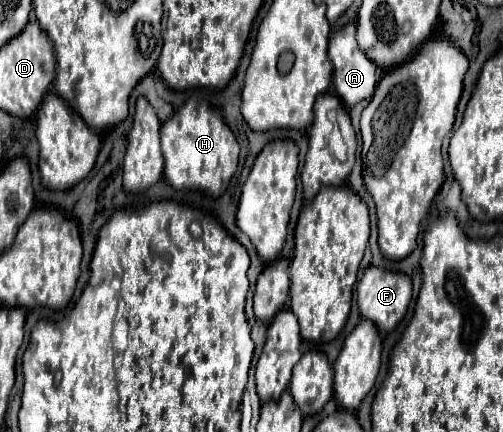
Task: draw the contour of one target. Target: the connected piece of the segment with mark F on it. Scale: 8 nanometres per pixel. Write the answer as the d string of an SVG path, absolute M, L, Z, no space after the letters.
M370 266L366 268L362 280L358 282L356 292L358 292L358 308L362 318L374 322L380 334L388 334L400 324L400 320L408 310L408 304L412 300L412 282L406 274L394 274L394 272Z

